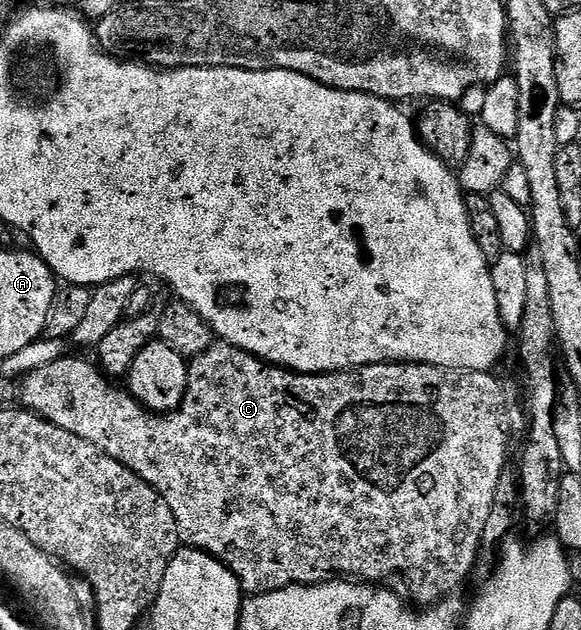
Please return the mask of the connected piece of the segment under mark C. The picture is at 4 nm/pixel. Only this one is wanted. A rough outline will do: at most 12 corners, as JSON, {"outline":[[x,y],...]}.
{"outline":[[223,341],[153,413],[18,399],[265,595],[436,605],[508,463],[486,371],[303,375]]}

